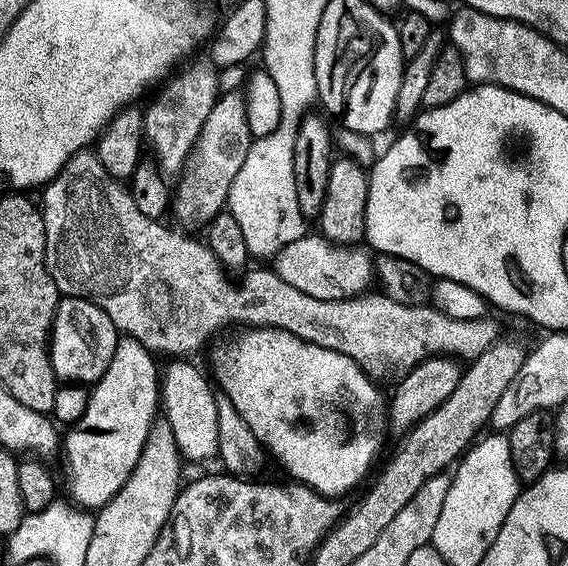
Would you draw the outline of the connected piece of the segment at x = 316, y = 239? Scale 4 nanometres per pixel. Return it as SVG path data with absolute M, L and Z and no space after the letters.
M308 232L273 255L272 269L284 282L314 298L349 298L363 293L374 280L373 259L360 249L355 245L335 244L318 232Z

